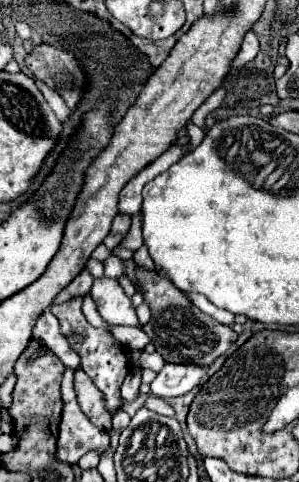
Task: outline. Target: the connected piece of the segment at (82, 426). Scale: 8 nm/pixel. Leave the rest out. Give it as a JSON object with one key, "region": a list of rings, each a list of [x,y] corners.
{"region":[[[69,368],[63,374],[61,394],[65,410],[63,410],[55,460],[75,466],[79,458],[89,450],[97,450],[99,456],[103,456],[109,450],[109,434],[93,426],[87,420],[87,416],[81,412],[77,404],[77,394],[73,390],[73,372]]]}

